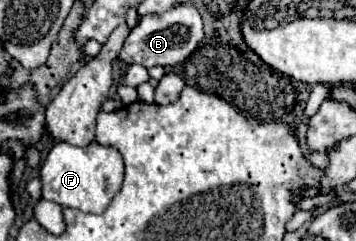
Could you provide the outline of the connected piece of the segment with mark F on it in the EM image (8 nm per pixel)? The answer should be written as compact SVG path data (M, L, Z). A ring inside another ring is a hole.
M92 141L88 147L56 143L40 167L42 197L62 207L74 207L84 213L102 213L118 195L124 179L122 157L112 147L102 147Z

